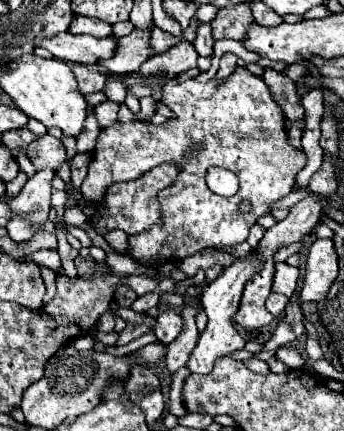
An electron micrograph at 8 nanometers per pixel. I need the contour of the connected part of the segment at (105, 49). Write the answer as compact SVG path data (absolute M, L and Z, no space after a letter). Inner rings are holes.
M68 31L56 35L54 39L38 39L38 47L48 49L56 59L68 63L82 63L82 65L94 65L100 59L110 59L112 53L116 53L116 39L110 37L92 37L92 35L72 35Z

